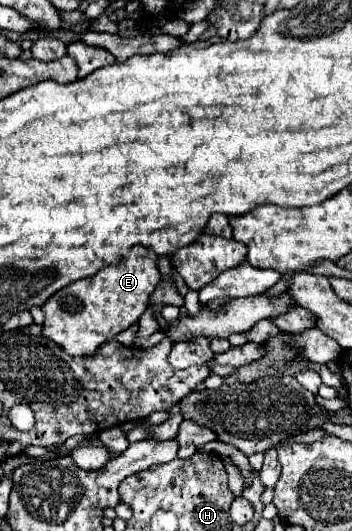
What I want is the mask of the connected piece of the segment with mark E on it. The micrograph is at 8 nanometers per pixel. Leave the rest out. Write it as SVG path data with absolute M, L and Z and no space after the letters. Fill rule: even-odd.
M134 245L126 257L102 267L94 277L66 285L50 297L42 311L46 313L42 335L56 341L68 355L92 355L102 343L114 339L140 319L148 307L148 297L160 281L156 257L142 245Z

